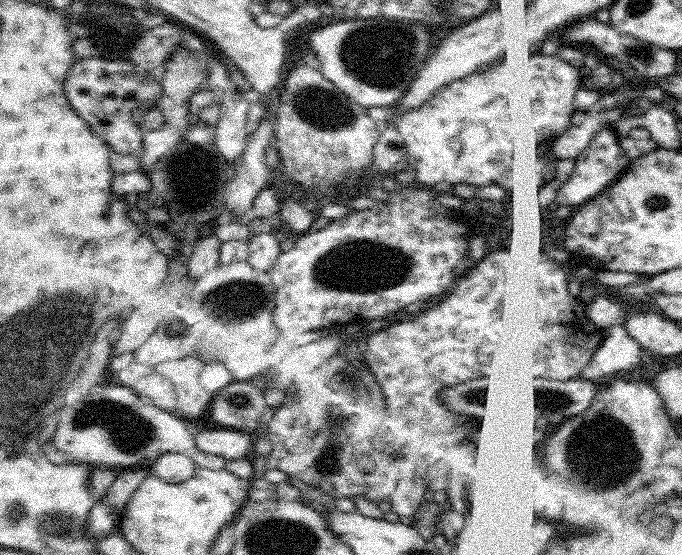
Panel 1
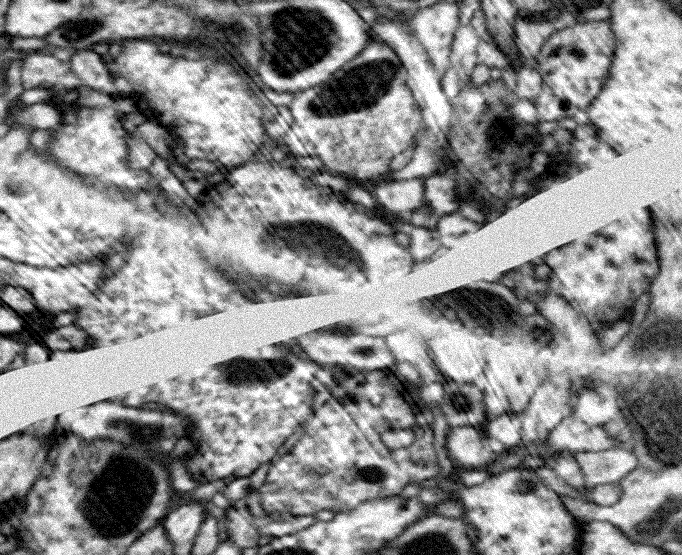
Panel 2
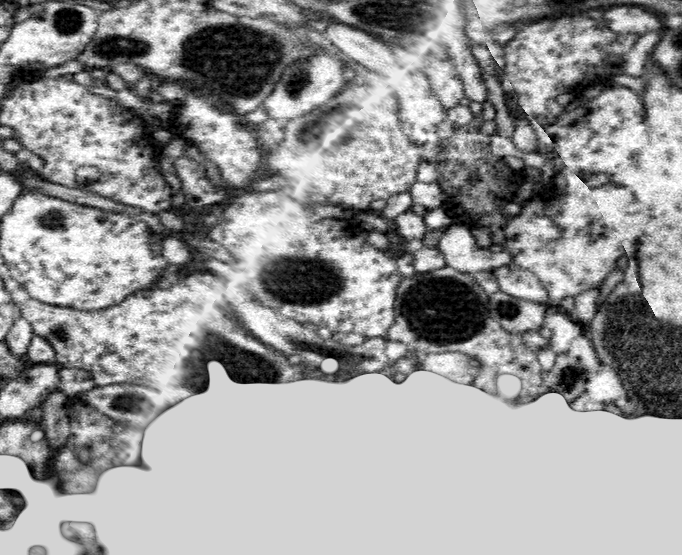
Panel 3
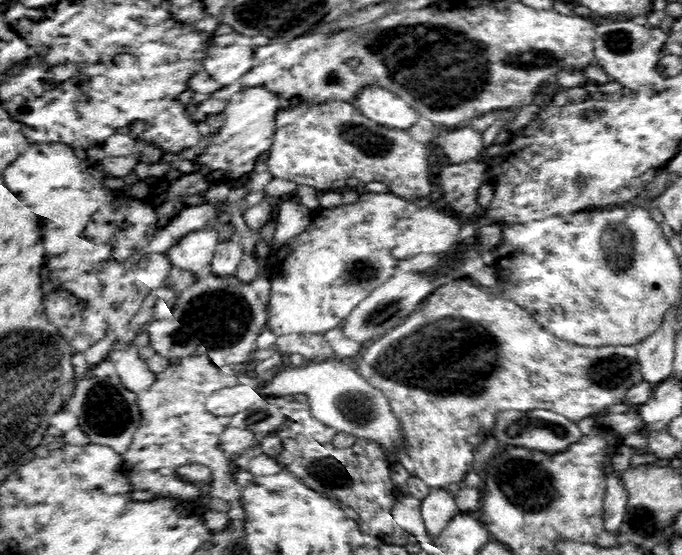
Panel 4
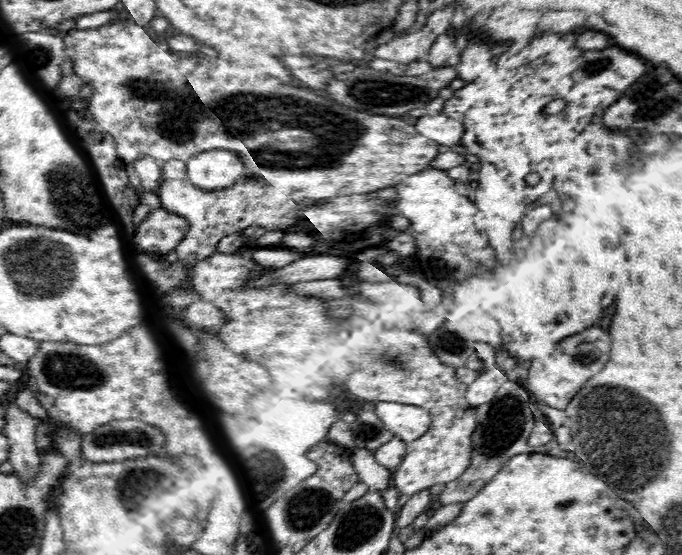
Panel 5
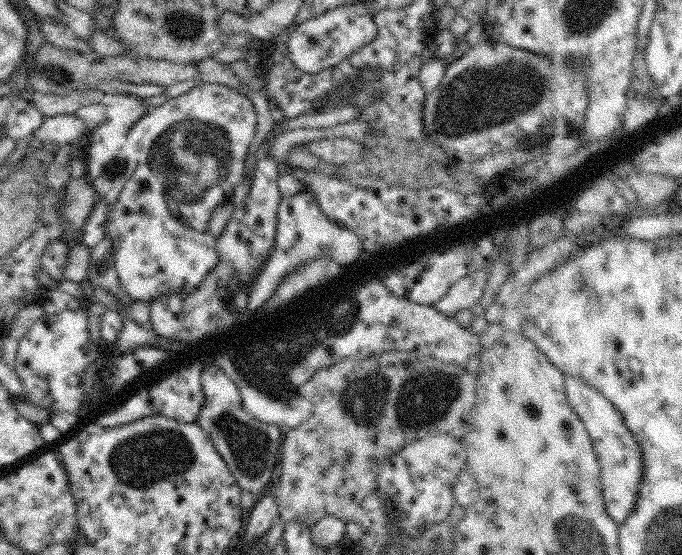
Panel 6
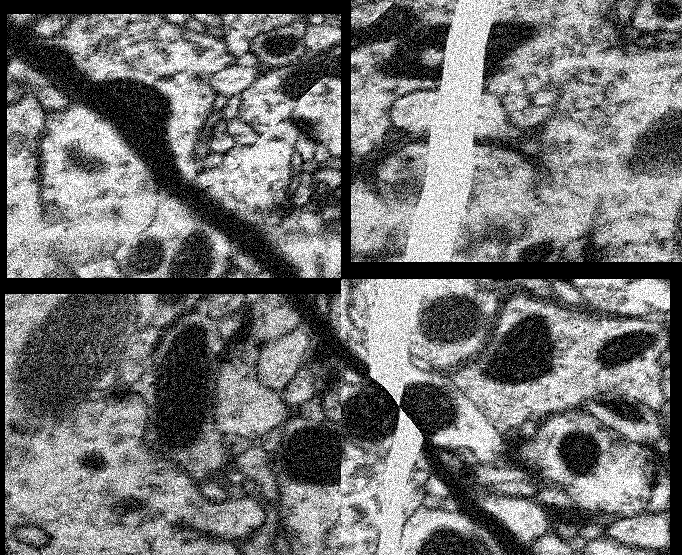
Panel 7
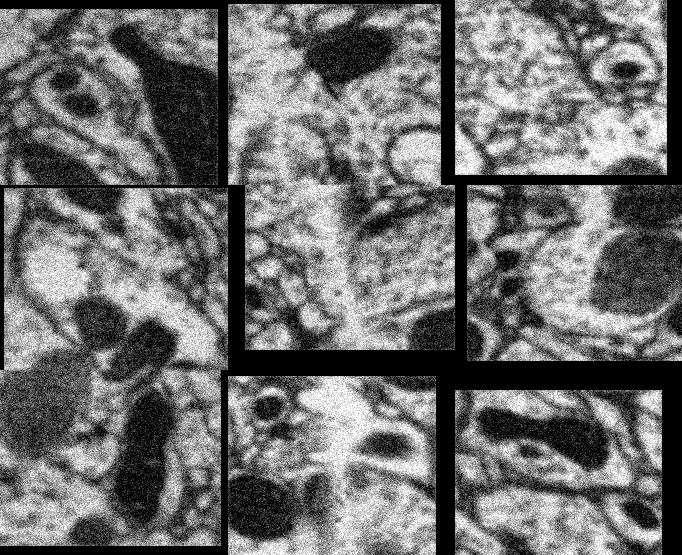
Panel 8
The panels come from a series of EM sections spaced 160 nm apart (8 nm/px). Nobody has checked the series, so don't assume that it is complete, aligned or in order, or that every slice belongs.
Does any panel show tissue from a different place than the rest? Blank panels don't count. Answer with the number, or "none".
6

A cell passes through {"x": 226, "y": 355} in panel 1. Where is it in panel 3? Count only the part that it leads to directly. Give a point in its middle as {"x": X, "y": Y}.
{"x": 445, "y": 368}

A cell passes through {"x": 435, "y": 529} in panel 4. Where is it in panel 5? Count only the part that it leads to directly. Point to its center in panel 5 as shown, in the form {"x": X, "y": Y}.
{"x": 259, "y": 456}

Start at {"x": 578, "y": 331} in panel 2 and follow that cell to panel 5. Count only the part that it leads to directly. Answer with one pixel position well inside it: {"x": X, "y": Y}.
{"x": 480, "y": 326}

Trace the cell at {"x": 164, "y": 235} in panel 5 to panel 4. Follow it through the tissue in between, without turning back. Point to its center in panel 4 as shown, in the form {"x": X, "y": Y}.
{"x": 460, "y": 183}

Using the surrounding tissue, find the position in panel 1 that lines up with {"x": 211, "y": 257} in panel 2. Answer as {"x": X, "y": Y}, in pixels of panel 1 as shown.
{"x": 453, "y": 286}

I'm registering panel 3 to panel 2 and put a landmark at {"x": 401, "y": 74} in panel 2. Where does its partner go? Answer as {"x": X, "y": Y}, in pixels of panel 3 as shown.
{"x": 385, "y": 112}

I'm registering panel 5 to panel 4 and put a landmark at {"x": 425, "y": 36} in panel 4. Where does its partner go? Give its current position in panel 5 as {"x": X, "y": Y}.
{"x": 220, "y": 100}

